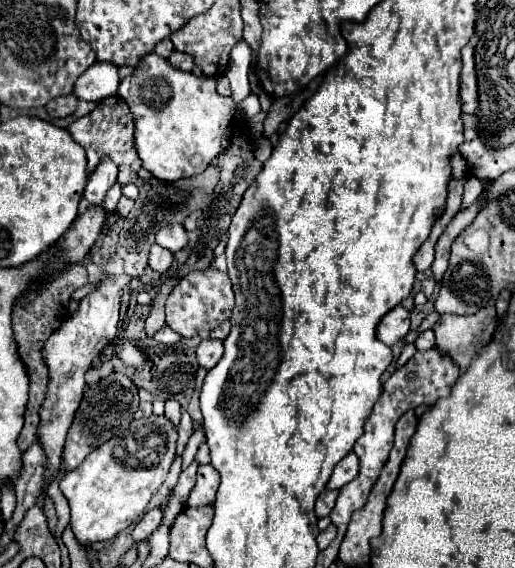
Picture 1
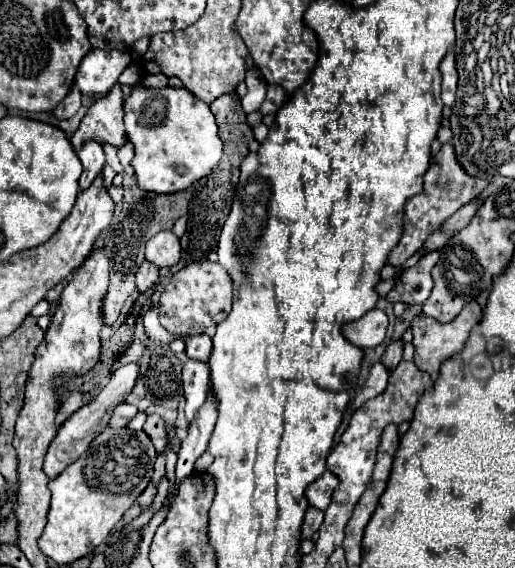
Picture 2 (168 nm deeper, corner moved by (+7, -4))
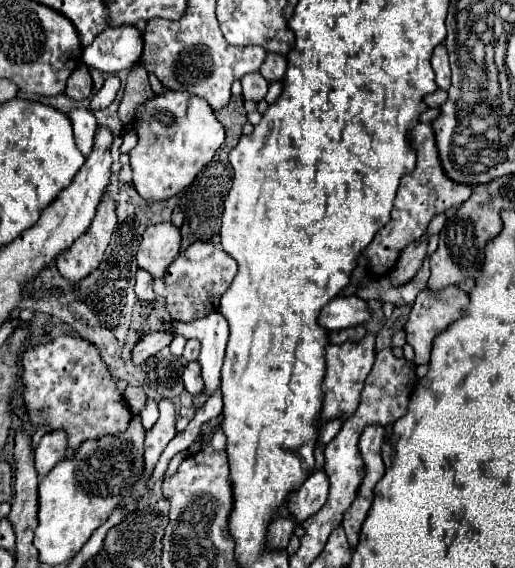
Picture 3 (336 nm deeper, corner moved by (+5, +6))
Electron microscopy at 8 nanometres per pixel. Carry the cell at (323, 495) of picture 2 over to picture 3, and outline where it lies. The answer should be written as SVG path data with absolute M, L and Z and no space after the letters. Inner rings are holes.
M324 472L310 474L298 490L292 492L288 498L288 512L294 518L294 522L302 522L314 512L318 512L328 498L328 480Z

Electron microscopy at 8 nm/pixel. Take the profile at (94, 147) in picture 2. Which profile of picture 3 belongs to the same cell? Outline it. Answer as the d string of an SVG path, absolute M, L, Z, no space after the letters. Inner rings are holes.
M74 108L70 114L68 114L72 126L74 126L74 138L76 138L76 146L78 150L88 156L90 150L92 150L92 142L94 142L94 134L96 134L96 118L90 110L86 108Z

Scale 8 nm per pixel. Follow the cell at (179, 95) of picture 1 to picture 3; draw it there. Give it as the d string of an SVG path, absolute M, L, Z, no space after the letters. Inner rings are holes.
M166 92L140 106L134 128L138 132L138 144L130 150L132 184L150 202L168 200L190 186L224 142L224 128L206 100L182 92Z

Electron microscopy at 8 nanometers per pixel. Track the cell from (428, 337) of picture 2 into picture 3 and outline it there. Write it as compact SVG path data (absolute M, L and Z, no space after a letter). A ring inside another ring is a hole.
M456 286L454 288L444 288L442 292L430 292L430 288L424 288L414 306L412 306L412 312L408 316L408 322L404 326L406 330L406 342L414 348L414 360L416 360L416 366L424 368L428 366L430 362L430 348L432 348L432 340L444 332L452 322L456 322L460 316L462 316L462 310L464 306L468 304L468 296L466 292L458 290Z

